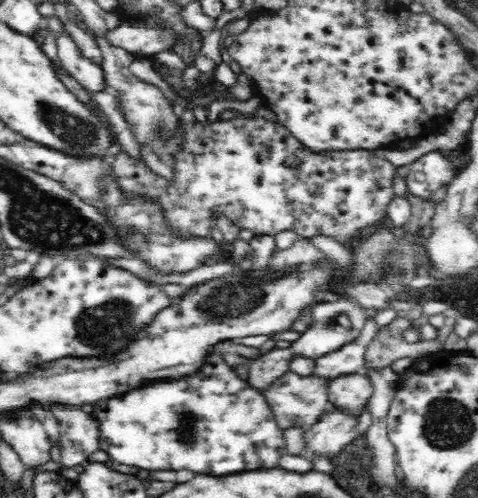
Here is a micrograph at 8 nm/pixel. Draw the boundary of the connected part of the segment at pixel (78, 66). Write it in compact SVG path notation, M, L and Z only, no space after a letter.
M65 30L57 34L57 56L64 70L91 93L107 90L102 69L83 55L80 47Z

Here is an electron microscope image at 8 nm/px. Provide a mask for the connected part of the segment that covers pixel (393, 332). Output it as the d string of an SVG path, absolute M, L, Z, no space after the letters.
M396 318L390 324L382 326L379 332L370 340L365 351L365 366L370 369L386 369L399 358L412 357L414 360L422 355L434 354L443 349L448 334L455 325L454 318L446 319L438 331L438 339L422 340L410 344L404 340L402 332L410 328L410 322L404 318Z

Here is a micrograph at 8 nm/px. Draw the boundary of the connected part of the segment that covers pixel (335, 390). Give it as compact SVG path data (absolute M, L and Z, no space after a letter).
M346 374L330 380L328 398L334 406L353 410L359 417L367 410L372 389L372 381L367 374Z

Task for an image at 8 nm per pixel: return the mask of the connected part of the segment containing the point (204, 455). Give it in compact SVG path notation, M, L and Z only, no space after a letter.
M210 354L206 356L206 364L192 376L156 380L110 400L96 400L94 414L90 416L100 424L99 450L104 450L111 460L120 464L140 466L146 470L178 470L184 466L194 472L212 470L214 474L228 474L254 468L274 468L278 466L278 460L286 455L284 428L278 426L265 393L252 386L250 382L238 378L238 374L218 354Z

